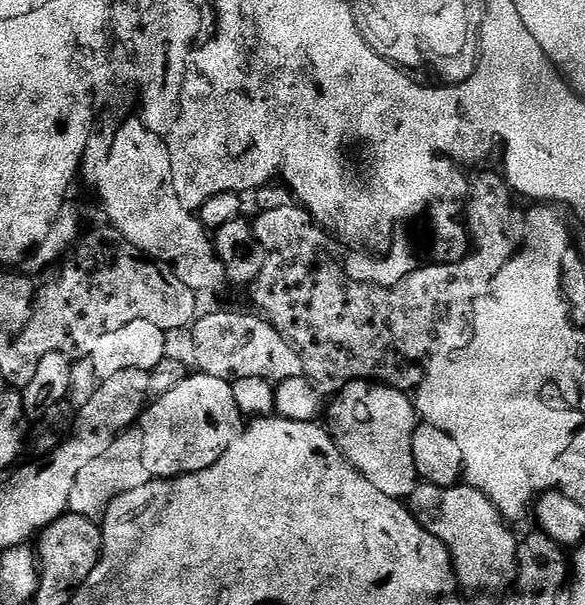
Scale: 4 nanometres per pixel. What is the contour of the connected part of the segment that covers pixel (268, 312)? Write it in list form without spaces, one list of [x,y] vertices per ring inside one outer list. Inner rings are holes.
[[[296,205],[273,207],[270,211],[263,212],[258,219],[252,220],[253,231],[265,251],[263,269],[259,273],[259,277],[254,279],[251,284],[253,303],[258,307],[254,308],[259,312],[261,318],[266,319],[281,334],[282,340],[286,344],[293,343],[294,349],[301,354],[301,363],[305,366],[304,374],[308,376],[310,382],[322,396],[332,397],[349,383],[362,381],[385,383],[388,387],[394,387],[406,393],[412,392],[421,383],[421,378],[424,376],[421,374],[421,367],[425,367],[425,359],[429,359],[429,355],[437,355],[437,351],[453,351],[453,347],[461,347],[461,343],[465,343],[465,315],[469,315],[469,299],[473,299],[473,295],[477,295],[477,291],[481,291],[481,287],[485,287],[485,283],[489,283],[489,275],[493,275],[493,271],[497,271],[497,267],[485,267],[485,255],[481,255],[481,243],[477,243],[477,255],[473,255],[473,259],[465,259],[465,263],[457,263],[457,267],[433,267],[433,271],[424,271],[420,275],[413,276],[413,279],[402,284],[401,287],[397,287],[394,291],[368,290],[366,287],[345,285],[341,271],[338,271],[336,264],[333,264],[333,255],[329,255],[329,239],[324,239],[320,231],[314,230],[308,221],[306,210]],[[412,304],[417,304],[417,311],[409,311]]]

